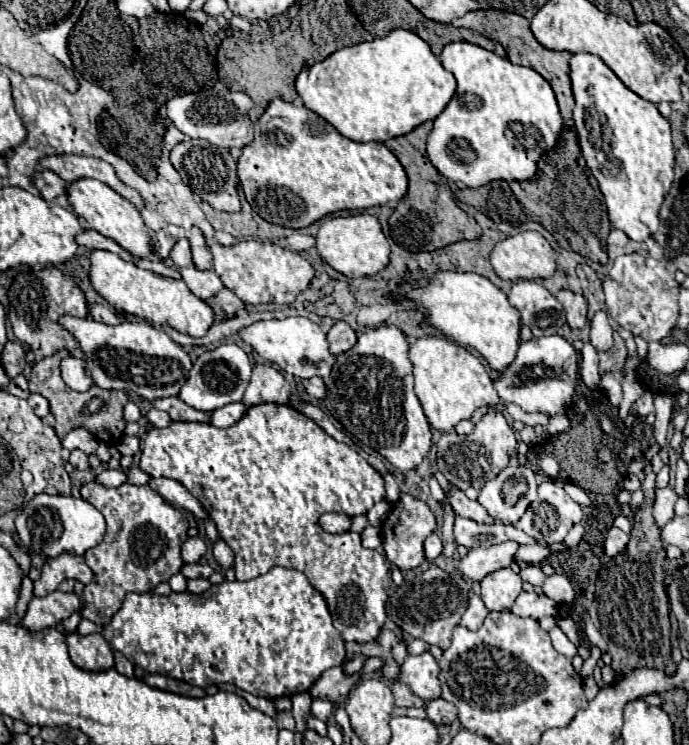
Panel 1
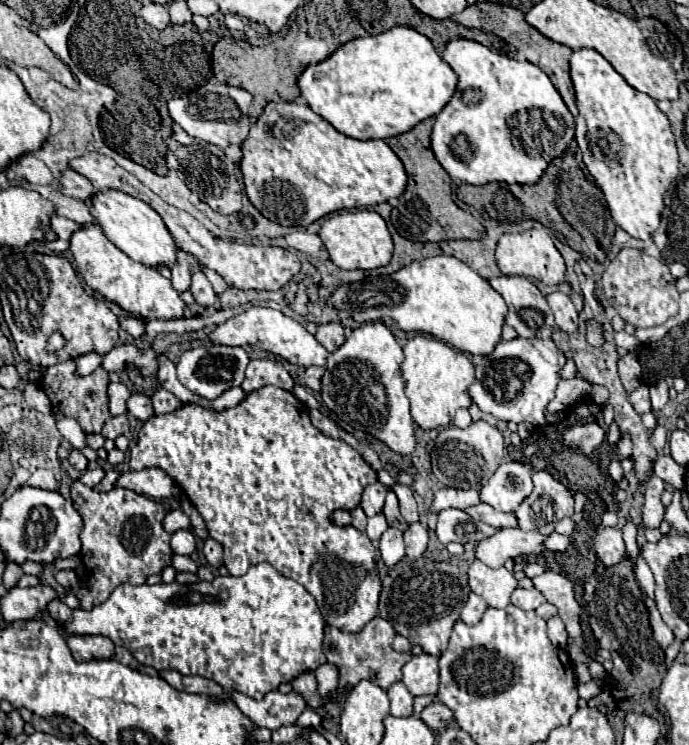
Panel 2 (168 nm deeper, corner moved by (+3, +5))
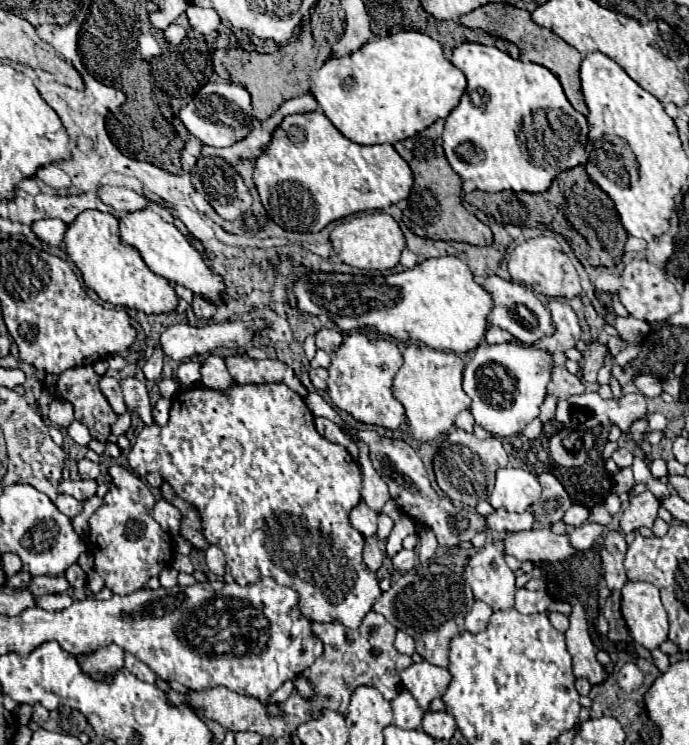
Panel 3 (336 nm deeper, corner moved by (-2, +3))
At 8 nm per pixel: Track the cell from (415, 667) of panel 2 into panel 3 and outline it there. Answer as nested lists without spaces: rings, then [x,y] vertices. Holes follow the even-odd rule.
[[[421,661],[401,671],[401,681],[405,689],[417,699],[419,707],[427,711],[433,699],[445,695],[451,683],[451,675],[447,669],[431,665],[429,661]]]

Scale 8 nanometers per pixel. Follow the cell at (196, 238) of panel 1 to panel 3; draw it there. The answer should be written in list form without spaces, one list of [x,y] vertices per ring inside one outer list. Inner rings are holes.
[[[195,297],[195,299],[193,299],[193,303],[191,303],[191,309],[193,309],[195,317],[199,317],[199,319],[211,319],[217,307],[215,307],[213,303],[209,303],[207,299]]]

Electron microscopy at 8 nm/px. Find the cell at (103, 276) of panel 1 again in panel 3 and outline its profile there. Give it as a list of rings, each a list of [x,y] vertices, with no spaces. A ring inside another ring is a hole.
[[[97,209],[79,213],[65,231],[65,251],[81,271],[85,285],[95,291],[99,299],[143,313],[171,313],[177,307],[177,293],[171,283],[155,275],[135,247],[123,243],[119,235],[119,219],[115,215]]]

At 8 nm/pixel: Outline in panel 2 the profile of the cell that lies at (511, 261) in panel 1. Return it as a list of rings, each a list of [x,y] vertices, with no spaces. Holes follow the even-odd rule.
[[[528,229],[524,233],[512,233],[512,235],[502,235],[496,247],[496,263],[498,269],[504,275],[524,275],[542,281],[544,285],[558,285],[564,281],[564,259],[560,251],[554,247],[550,235],[546,231],[538,229]]]

